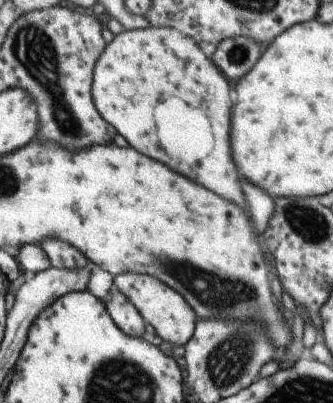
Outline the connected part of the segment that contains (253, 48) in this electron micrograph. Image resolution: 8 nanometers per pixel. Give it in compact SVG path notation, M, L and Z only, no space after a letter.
M235 36L220 41L212 53L215 67L235 85L256 64L263 46L251 38Z

